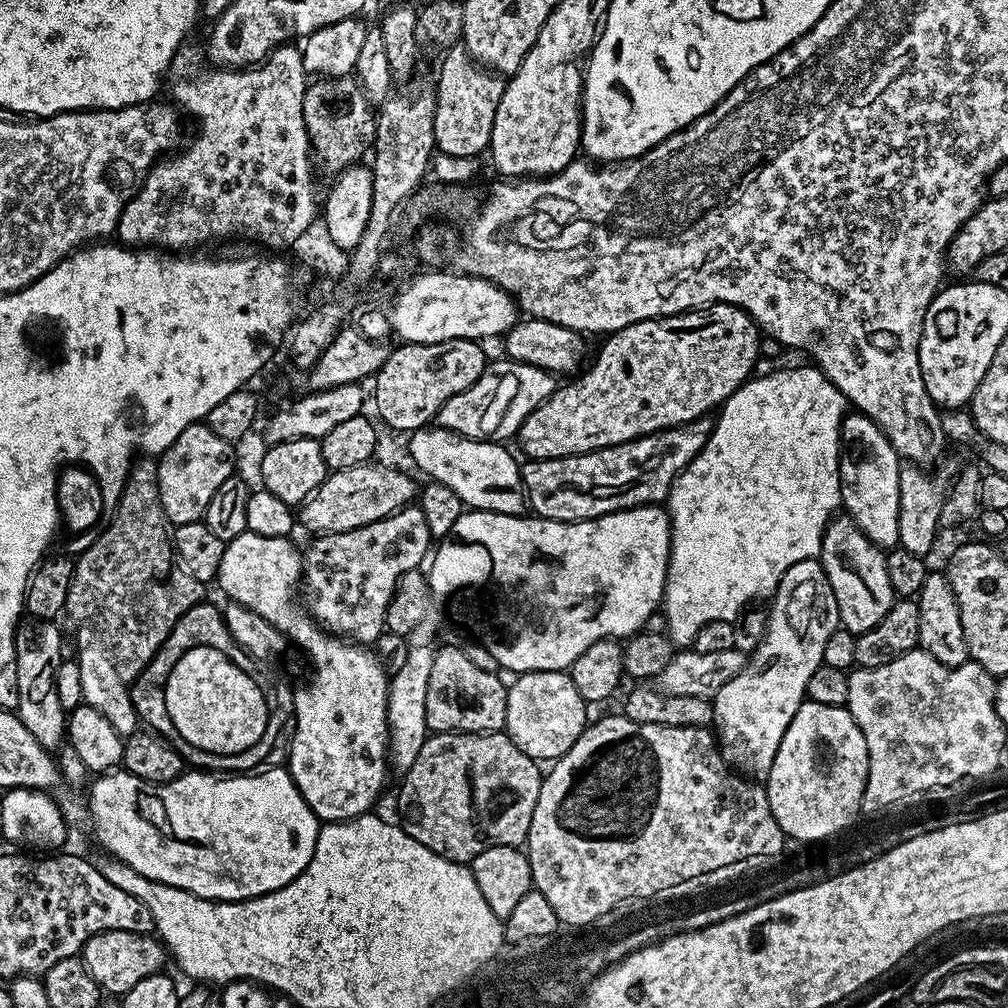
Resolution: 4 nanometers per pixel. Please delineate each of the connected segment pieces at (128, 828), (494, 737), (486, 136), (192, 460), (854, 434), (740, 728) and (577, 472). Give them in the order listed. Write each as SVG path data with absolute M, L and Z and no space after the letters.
M287 767L268 768L257 776L253 774L228 774L223 778L217 778L204 770L188 770L184 775L171 780L168 784L148 784L142 778L123 770L113 770L107 774L100 774L91 781L88 792L88 816L92 819L92 832L96 840L109 853L109 857L115 858L127 868L133 868L140 876L150 878L159 884L174 886L178 890L186 890L203 900L218 900L221 902L239 902L253 900L255 896L264 896L267 892L278 890L289 884L310 862L314 854L314 846L318 842L318 834L322 827L321 821L316 819L314 810L306 806L306 798L298 790L294 778L288 773Z
M507 731L498 732L437 732L429 735L427 742L418 753L418 758L414 758L414 766L410 766L408 772L403 773L400 784L400 793L396 796L396 808L400 811L398 823L414 842L422 842L426 850L434 850L447 860L453 860L459 864L468 864L475 856L482 854L482 850L490 850L490 846L520 846L528 839L530 822L534 818L534 806L538 806L538 794L540 793L540 781L542 779L542 768L537 761L532 760L525 754L519 746L512 741L512 737Z
M463 43L453 45L443 53L440 73L436 76L436 109L434 110L434 138L439 151L447 155L479 157L479 152L492 143L494 114L504 93L505 81L497 73L480 67Z
M201 422L186 426L186 430L182 430L178 438L174 438L171 446L165 452L159 453L156 481L160 491L160 501L164 507L164 515L168 517L169 525L175 526L204 519L206 506L210 506L210 498L214 498L218 486L222 486L222 482L226 482L234 474L232 451L234 451L233 445L218 438L218 434L214 434L214 430L210 430L207 423Z
M848 414L840 427L840 498L852 523L881 550L891 550L900 543L900 469L902 458L890 446L886 434L868 416Z
M819 559L803 560L790 566L790 570L786 570L786 574L780 579L772 602L764 642L747 657L743 670L734 678L730 678L730 682L726 682L726 686L722 686L722 690L718 690L715 696L711 697L714 732L718 737L718 747L724 761L739 775L756 782L767 781L774 766L778 746L794 714L808 695L810 678L814 678L814 670L818 670L824 663L826 642L830 642L830 634L834 634L834 630L841 627L838 602L834 602L834 590L830 590L824 565Z
M701 418L689 424L679 424L677 428L663 428L661 432L646 434L642 438L634 438L630 442L586 454L528 460L522 468L527 503L535 515L546 520L597 520L599 516L621 512L627 508L659 505L667 501L672 483L680 477L684 467L704 449L708 437L712 435L712 426L711 419Z

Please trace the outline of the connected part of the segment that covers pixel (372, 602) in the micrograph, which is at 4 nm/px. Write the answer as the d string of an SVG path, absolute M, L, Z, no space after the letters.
M409 506L373 524L355 528L349 532L320 534L313 540L316 541L309 546L308 552L306 548L302 556L303 607L308 609L309 616L325 632L333 636L347 638L357 644L375 645L376 640L386 630L388 607L392 596L396 593L400 579L407 572L417 571L421 567L420 563L424 559L424 563L429 559L434 537L430 526L426 526L424 511L419 506Z

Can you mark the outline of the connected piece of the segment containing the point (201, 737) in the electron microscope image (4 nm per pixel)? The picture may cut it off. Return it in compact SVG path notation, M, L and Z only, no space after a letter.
M190 649L172 668L164 693L166 710L170 710L170 722L174 722L174 730L178 730L178 734L182 734L190 746L212 752L216 756L233 756L254 747L264 737L270 715L270 704L264 701L265 689L259 688L255 680L251 680L218 650Z

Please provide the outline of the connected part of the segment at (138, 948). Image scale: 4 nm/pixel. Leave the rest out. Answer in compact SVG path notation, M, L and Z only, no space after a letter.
M110 930L94 934L85 942L82 949L82 959L90 978L98 982L105 993L113 992L116 998L123 997L142 978L157 975L166 960L166 949L159 939L152 934L127 932L126 930Z

